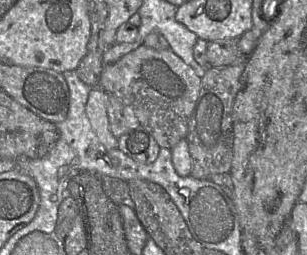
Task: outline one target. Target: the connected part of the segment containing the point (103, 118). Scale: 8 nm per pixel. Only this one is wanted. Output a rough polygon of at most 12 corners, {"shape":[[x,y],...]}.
{"shape":[[92,87],[85,107],[105,148],[118,149],[110,131],[108,94]]}

